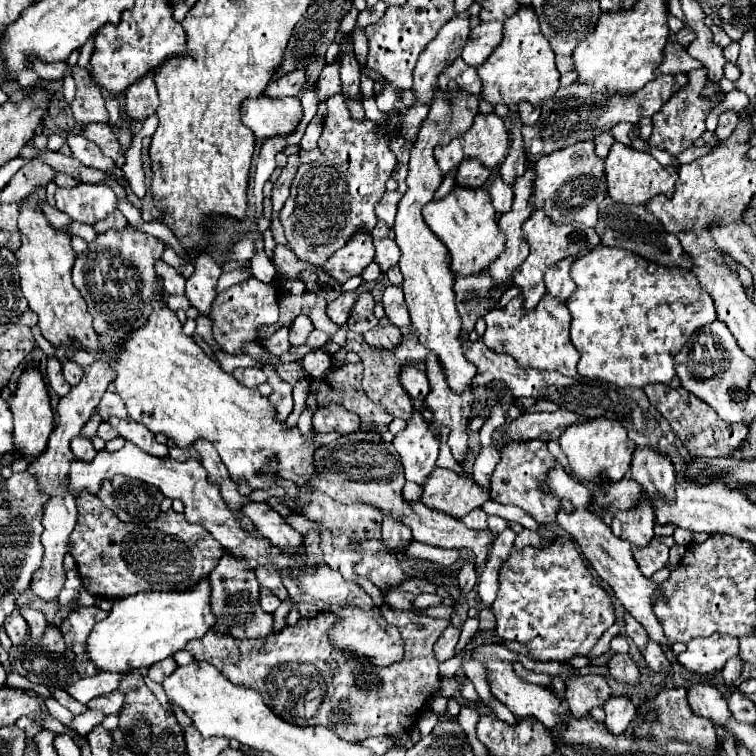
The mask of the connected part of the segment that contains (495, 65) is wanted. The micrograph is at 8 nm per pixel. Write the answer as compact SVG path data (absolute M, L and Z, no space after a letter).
M520 7L516 15L504 21L504 39L490 59L478 67L478 75L482 79L482 99L490 105L504 103L512 107L528 101L534 107L542 107L546 99L556 95L560 87L560 73L556 69L554 51L544 39L536 13L530 7Z

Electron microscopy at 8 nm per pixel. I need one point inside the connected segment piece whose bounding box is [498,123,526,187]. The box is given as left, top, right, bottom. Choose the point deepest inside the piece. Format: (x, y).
(514, 165)

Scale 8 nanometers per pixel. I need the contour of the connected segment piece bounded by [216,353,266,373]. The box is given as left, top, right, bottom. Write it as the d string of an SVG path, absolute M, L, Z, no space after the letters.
M216 353L220 367L226 373L232 373L236 367L264 367L264 361L256 361L250 355L228 355L228 353Z

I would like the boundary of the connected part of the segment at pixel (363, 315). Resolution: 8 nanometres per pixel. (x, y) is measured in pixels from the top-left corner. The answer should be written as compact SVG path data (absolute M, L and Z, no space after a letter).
M362 293L358 297L352 313L350 313L348 329L350 331L356 331L356 333L366 333L372 327L376 327L378 325L378 319L374 317L372 309L374 309L374 297L370 293Z

